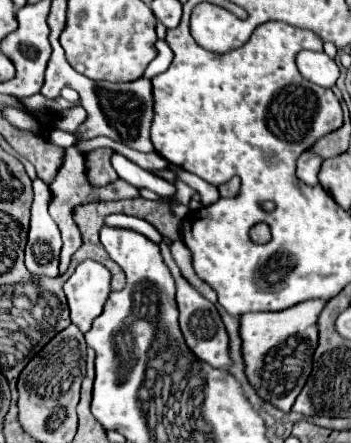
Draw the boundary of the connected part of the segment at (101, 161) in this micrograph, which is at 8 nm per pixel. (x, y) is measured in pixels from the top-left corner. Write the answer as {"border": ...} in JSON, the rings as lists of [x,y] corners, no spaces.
{"border":[[[102,147],[102,149],[94,149],[88,153],[88,161],[86,161],[86,169],[88,169],[88,179],[92,185],[102,187],[108,185],[112,181],[118,179],[116,171],[110,165],[110,155],[112,151]]]}

